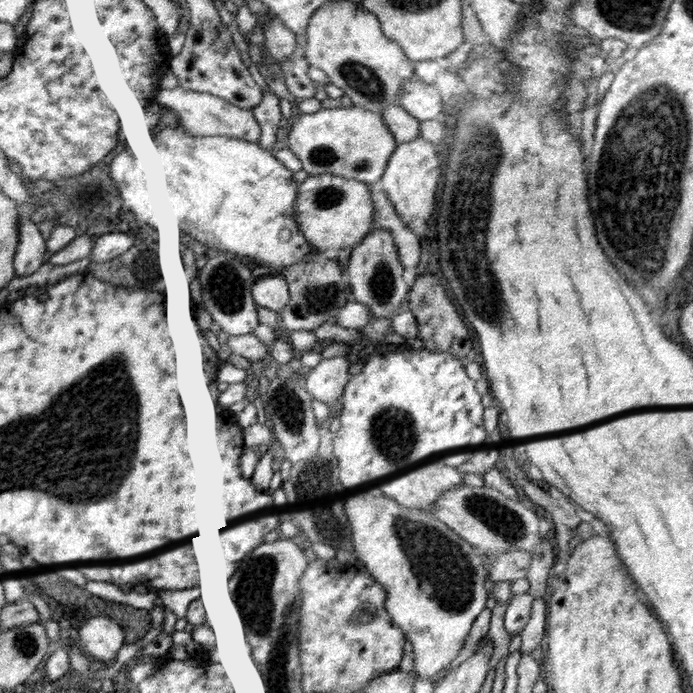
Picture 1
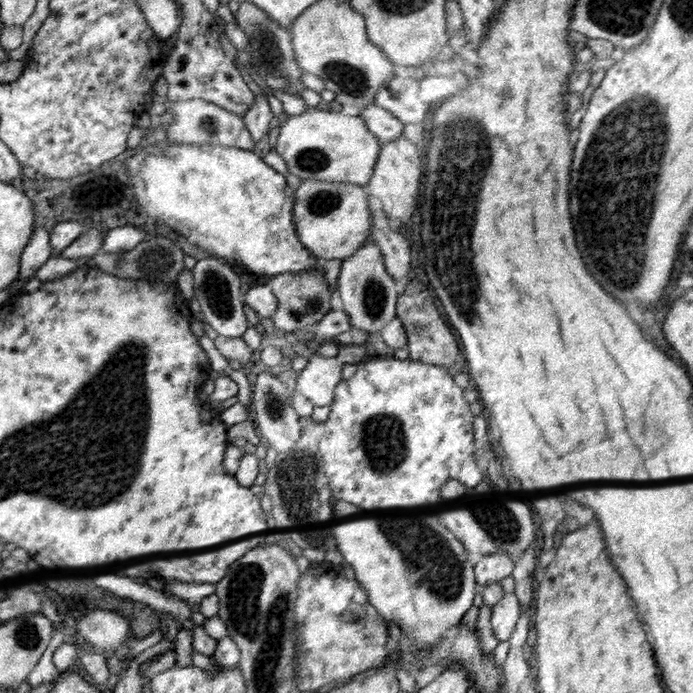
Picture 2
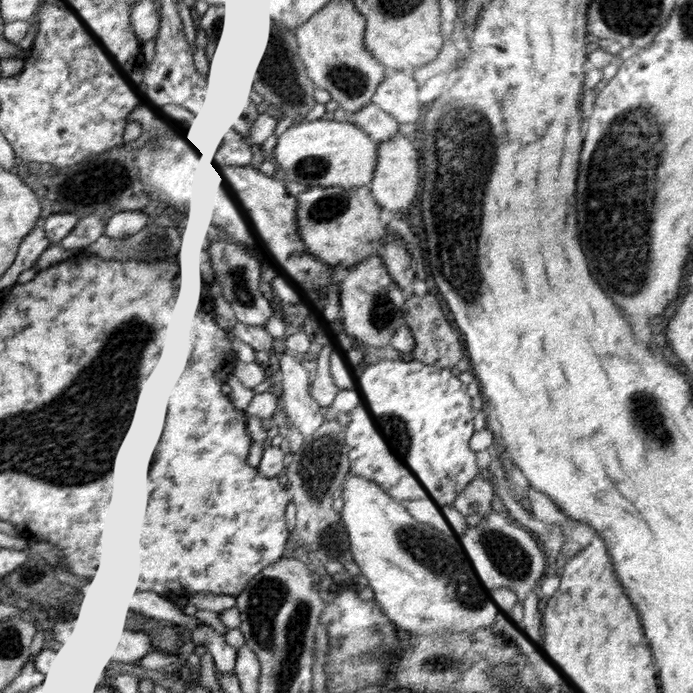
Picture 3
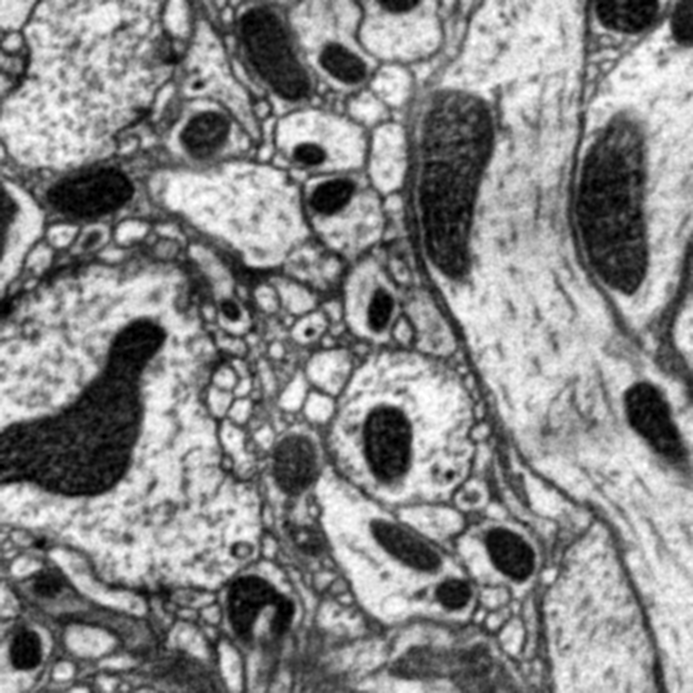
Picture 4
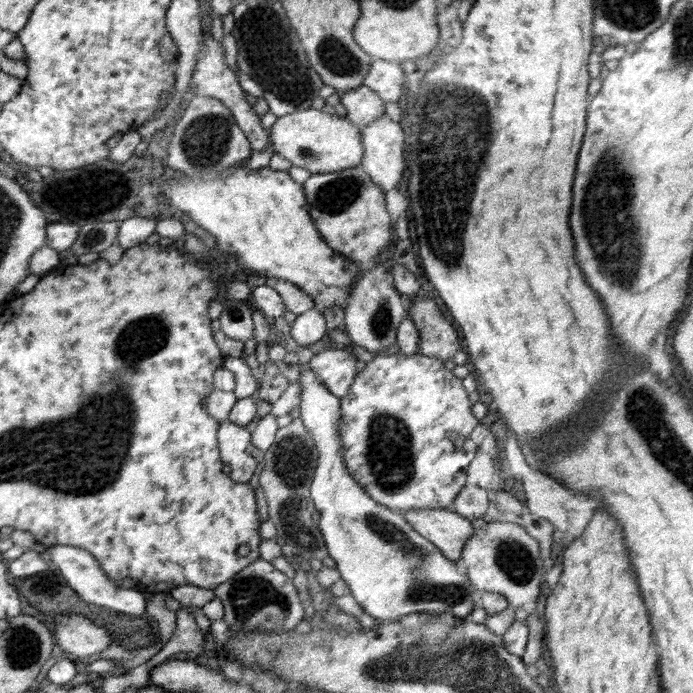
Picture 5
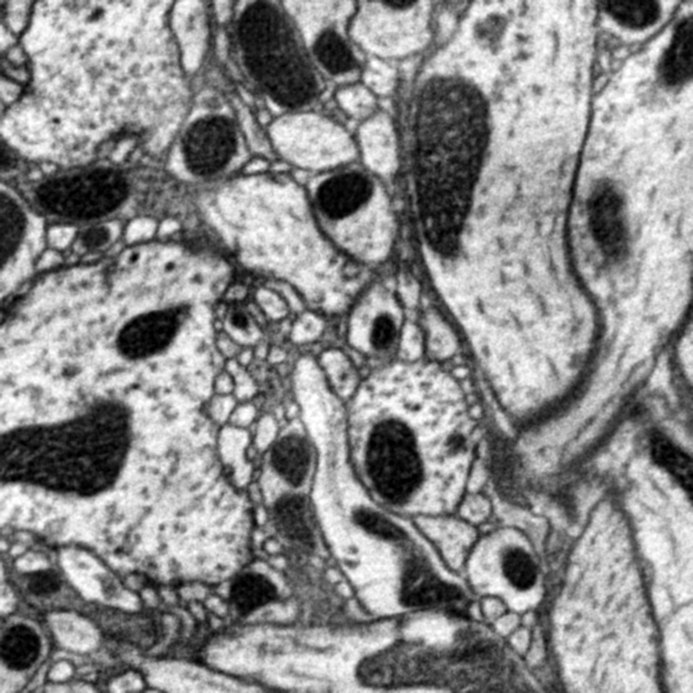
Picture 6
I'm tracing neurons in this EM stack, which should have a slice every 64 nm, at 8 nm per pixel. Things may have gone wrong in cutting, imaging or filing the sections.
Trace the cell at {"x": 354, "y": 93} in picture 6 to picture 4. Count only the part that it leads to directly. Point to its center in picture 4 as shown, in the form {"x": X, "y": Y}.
{"x": 366, "y": 108}

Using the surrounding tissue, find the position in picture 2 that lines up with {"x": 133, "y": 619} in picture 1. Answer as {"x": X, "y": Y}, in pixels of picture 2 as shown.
{"x": 142, "y": 614}

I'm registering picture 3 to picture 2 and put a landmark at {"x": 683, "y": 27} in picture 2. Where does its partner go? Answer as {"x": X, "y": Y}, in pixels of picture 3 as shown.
{"x": 691, "y": 28}

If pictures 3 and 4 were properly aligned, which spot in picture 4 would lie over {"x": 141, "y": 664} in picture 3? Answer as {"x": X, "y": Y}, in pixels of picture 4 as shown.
{"x": 117, "y": 662}

